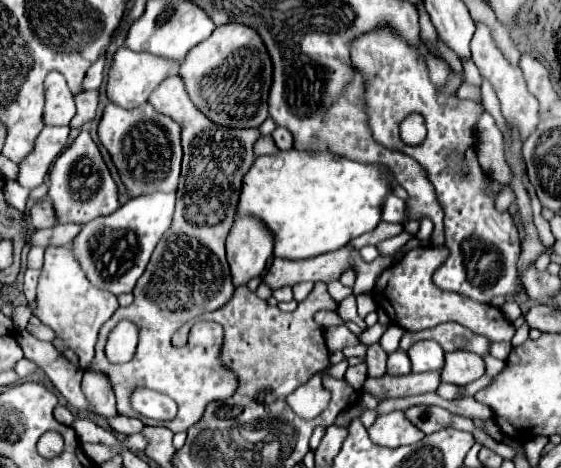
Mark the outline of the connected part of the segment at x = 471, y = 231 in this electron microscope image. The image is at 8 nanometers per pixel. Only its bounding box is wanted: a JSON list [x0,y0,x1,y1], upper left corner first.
[351,28,521,302]

